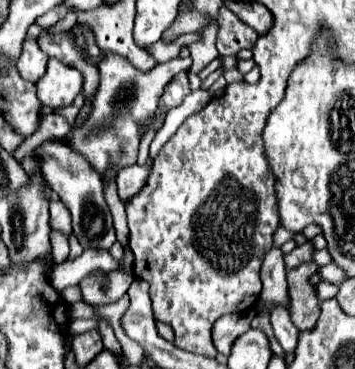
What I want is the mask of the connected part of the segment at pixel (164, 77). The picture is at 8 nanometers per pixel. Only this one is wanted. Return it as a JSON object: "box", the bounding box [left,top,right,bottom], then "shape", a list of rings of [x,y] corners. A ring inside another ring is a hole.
{"box":[63,53,191,181],"shape":[[[105,53],[107,57],[101,61],[99,71],[101,71],[101,83],[99,91],[91,103],[91,113],[79,127],[71,127],[71,131],[63,137],[63,143],[67,147],[75,149],[81,153],[87,163],[93,167],[95,173],[105,181],[107,171],[115,169],[115,175],[137,163],[137,151],[139,151],[139,141],[141,141],[141,131],[143,123],[147,123],[163,95],[163,87],[171,81],[173,75],[177,75],[183,69],[189,69],[191,59],[173,59],[163,65],[155,65],[151,71],[143,73],[137,71],[127,59],[115,53]]]}

